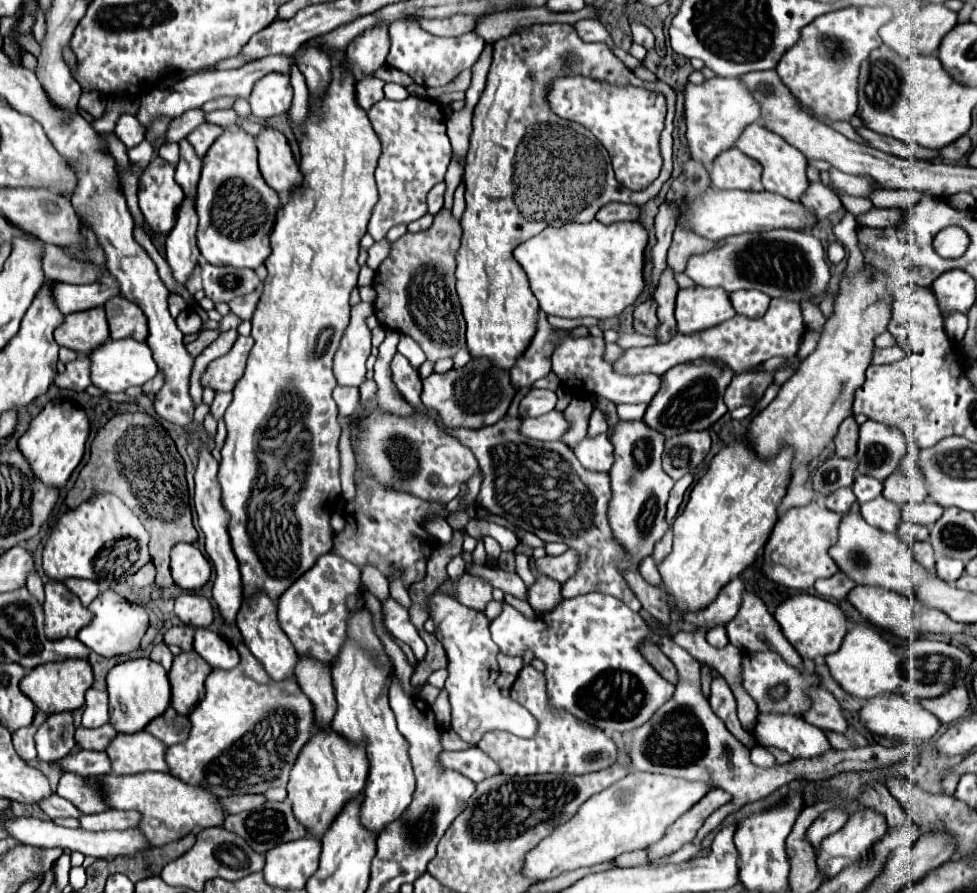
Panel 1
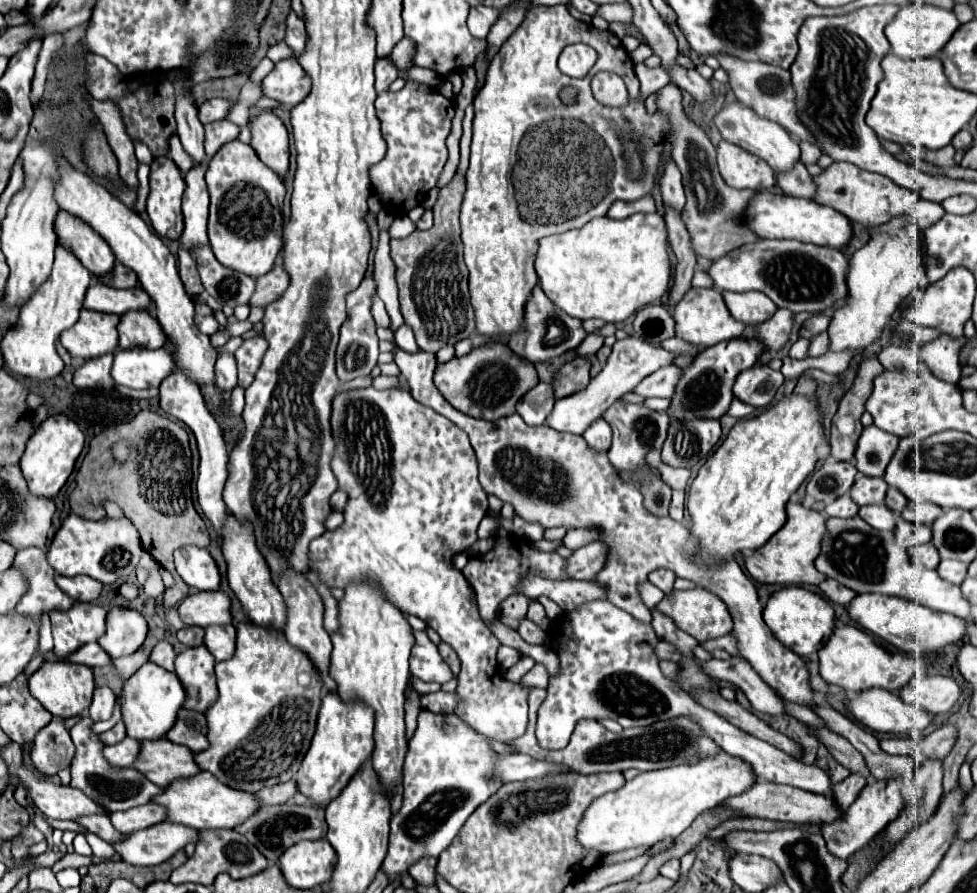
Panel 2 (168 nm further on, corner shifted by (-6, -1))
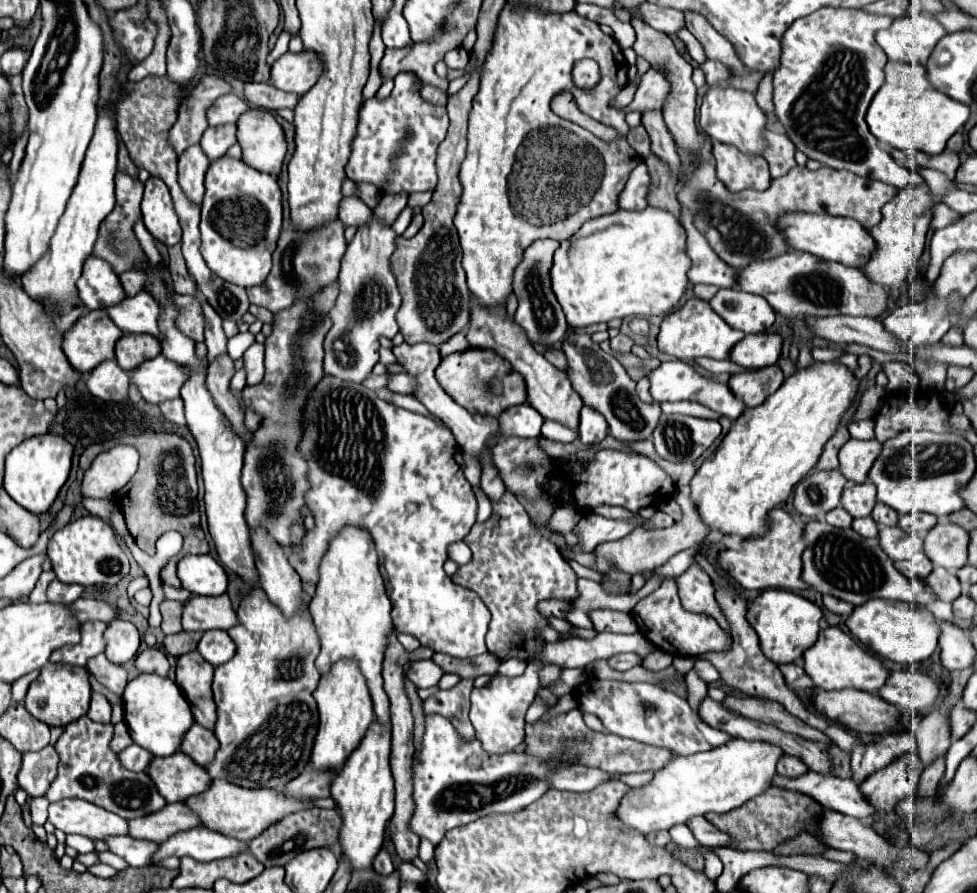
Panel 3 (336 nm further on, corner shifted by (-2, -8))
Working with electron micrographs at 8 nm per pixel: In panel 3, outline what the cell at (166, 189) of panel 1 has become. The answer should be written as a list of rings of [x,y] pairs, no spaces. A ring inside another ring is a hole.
[[[151,176],[145,182],[145,196],[141,202],[141,214],[151,236],[165,246],[175,246],[181,242],[179,216],[175,212],[171,194],[165,182],[157,176]]]

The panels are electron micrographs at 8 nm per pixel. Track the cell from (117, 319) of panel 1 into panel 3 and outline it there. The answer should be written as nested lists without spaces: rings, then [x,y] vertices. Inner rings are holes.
[[[125,332],[115,346],[115,358],[119,366],[123,366],[127,372],[139,366],[139,362],[145,362],[147,358],[155,358],[159,354],[161,342],[157,338],[151,338],[149,334]]]

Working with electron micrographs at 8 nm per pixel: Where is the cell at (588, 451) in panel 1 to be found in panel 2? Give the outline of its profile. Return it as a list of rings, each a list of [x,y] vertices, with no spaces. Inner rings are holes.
[[[597,419],[595,423],[591,423],[591,427],[587,427],[587,431],[583,433],[583,439],[587,441],[589,447],[597,451],[609,449],[611,447],[611,427],[603,419]]]

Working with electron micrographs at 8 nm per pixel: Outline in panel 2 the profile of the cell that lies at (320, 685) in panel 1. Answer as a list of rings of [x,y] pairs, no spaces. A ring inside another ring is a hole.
[[[287,571],[287,575],[283,575],[283,579],[279,579],[277,587],[283,595],[283,601],[287,603],[287,627],[285,627],[287,641],[311,657],[311,661],[315,663],[315,667],[321,673],[325,687],[329,691],[335,691],[337,685],[329,677],[331,639],[329,639],[329,633],[323,629],[323,599],[317,595],[317,589],[309,583],[309,579],[305,579],[305,573],[295,575],[295,571]]]

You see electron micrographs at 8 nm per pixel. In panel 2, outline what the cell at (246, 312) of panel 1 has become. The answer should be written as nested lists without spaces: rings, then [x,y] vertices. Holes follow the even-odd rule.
[[[277,263],[267,275],[259,277],[257,279],[257,285],[255,285],[255,293],[249,301],[249,305],[259,305],[259,307],[265,307],[269,303],[273,303],[275,299],[279,299],[279,295],[283,295],[283,291],[287,289],[287,271],[283,271],[283,265]]]

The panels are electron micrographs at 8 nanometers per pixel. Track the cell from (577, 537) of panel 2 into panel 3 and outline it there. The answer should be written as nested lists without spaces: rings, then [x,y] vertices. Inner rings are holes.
[[[587,514],[577,524],[577,540],[581,552],[593,552],[595,546],[627,536],[637,524],[623,520],[609,520],[599,514]]]

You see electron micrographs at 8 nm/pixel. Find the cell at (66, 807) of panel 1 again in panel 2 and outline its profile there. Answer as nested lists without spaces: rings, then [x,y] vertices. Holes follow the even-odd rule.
[[[89,815],[89,817],[81,817],[77,823],[81,823],[87,831],[99,835],[103,841],[111,843],[111,839],[125,839],[123,833],[115,831],[115,827],[111,827],[111,821],[107,815]]]

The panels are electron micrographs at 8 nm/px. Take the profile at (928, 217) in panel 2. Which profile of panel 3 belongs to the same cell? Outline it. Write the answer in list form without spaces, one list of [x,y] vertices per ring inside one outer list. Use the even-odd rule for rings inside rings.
[[[935,202],[933,204],[933,220],[931,220],[931,230],[939,230],[939,228],[945,228],[947,224],[951,222],[957,222],[961,216],[955,214],[953,210],[949,210],[945,204],[941,202]]]

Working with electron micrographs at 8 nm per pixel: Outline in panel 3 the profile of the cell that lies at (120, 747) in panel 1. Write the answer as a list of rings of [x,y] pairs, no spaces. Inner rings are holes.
[[[175,752],[167,758],[153,758],[145,772],[167,802],[181,802],[183,798],[201,794],[211,780],[207,770],[183,752]]]

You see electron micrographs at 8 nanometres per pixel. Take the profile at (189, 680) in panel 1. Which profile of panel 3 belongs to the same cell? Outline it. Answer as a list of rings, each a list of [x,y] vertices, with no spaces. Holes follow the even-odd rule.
[[[199,652],[179,656],[177,686],[187,698],[195,722],[209,730],[213,728],[217,718],[213,692],[211,692],[211,680],[213,680],[213,666],[207,660],[203,660]]]

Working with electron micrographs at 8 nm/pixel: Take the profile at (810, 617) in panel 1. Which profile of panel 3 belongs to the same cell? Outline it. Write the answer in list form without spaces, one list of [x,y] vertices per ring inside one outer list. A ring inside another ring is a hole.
[[[765,590],[761,592],[747,610],[747,620],[759,634],[759,642],[767,658],[775,664],[789,664],[795,662],[811,648],[819,638],[819,620],[823,612],[813,602],[805,600],[803,596],[789,592],[789,590]]]

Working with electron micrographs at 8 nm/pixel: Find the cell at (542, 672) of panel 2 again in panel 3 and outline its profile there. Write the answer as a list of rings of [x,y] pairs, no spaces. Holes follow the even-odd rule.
[[[536,696],[533,703],[529,707],[525,721],[528,724],[533,724],[541,718],[541,716],[548,710],[546,703],[539,697]]]

